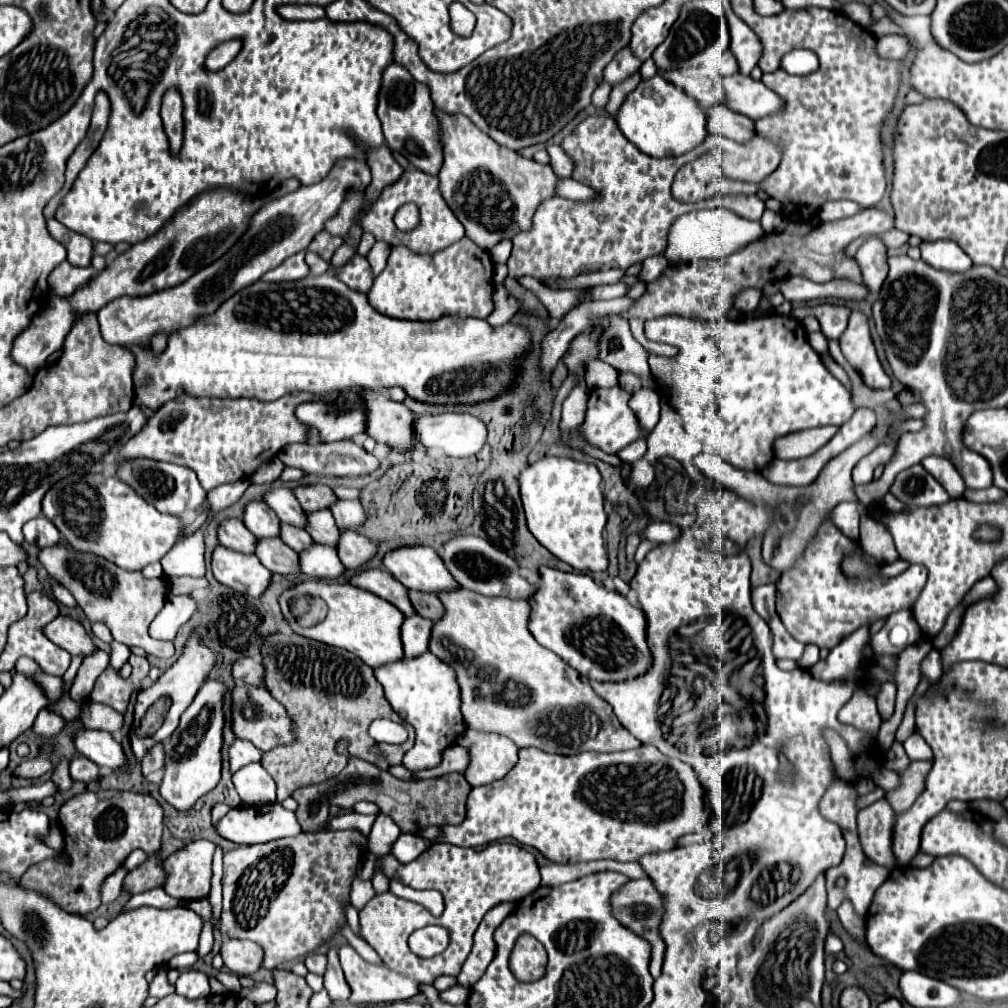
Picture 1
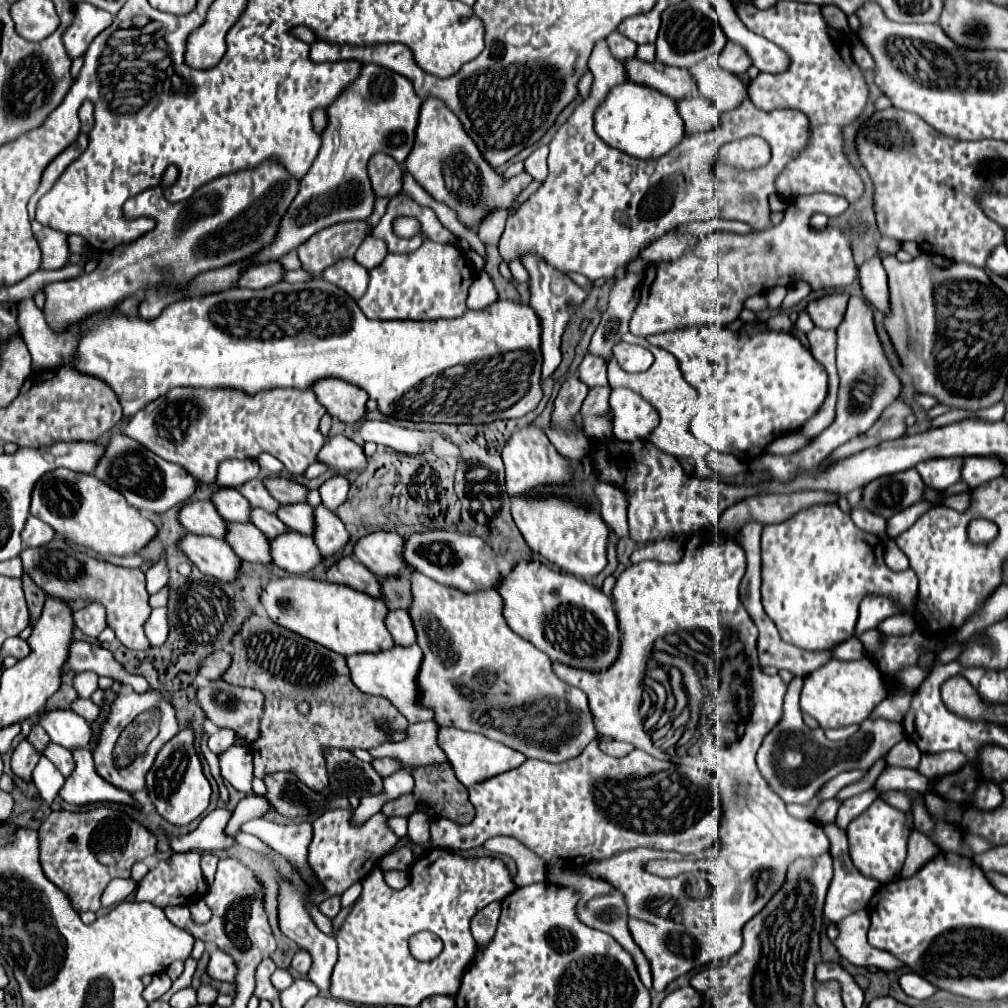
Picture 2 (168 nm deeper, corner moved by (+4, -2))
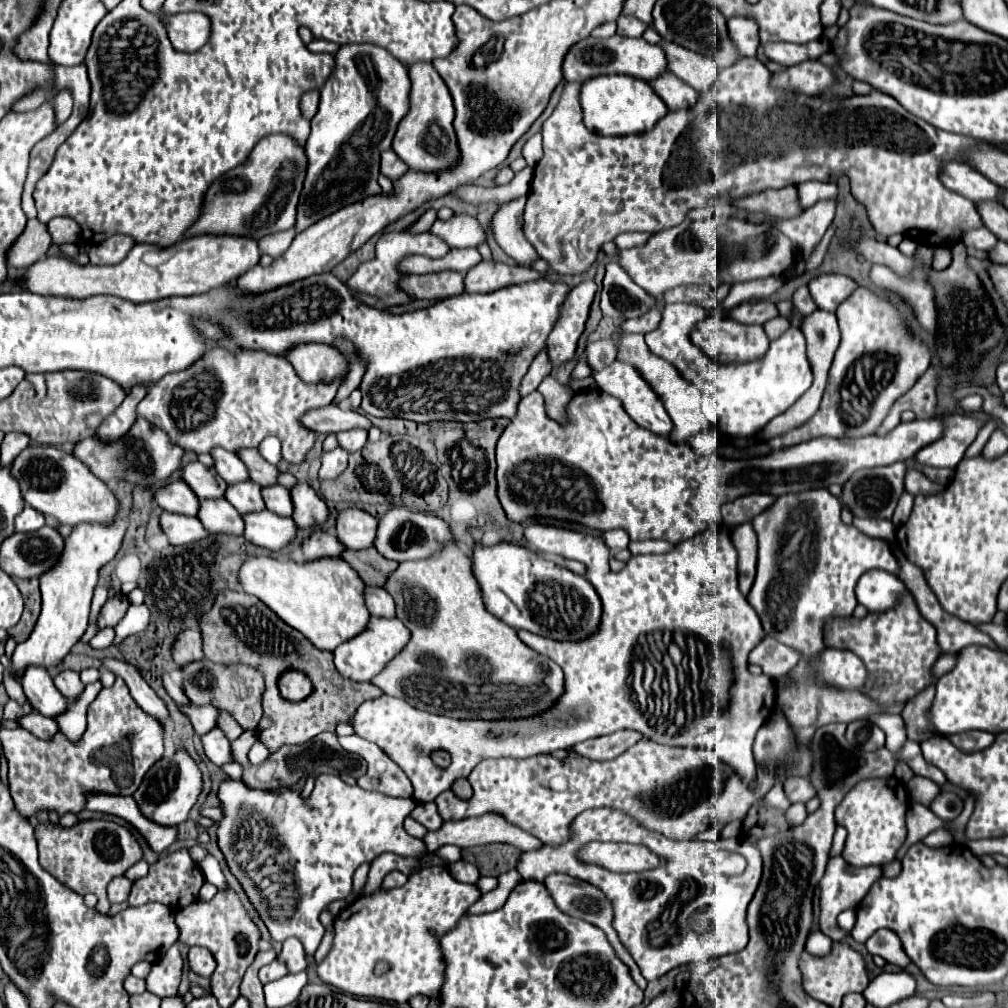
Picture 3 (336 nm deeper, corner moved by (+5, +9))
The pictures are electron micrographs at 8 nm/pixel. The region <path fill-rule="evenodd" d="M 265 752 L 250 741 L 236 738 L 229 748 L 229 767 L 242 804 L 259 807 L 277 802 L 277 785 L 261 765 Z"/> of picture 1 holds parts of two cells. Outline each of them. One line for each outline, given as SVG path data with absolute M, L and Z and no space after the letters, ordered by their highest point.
M236 738L229 748L229 767L231 773L248 766L250 763L261 763L265 752L255 747L250 741Z
M250 763L232 774L242 804L259 807L277 802L277 785L261 763Z

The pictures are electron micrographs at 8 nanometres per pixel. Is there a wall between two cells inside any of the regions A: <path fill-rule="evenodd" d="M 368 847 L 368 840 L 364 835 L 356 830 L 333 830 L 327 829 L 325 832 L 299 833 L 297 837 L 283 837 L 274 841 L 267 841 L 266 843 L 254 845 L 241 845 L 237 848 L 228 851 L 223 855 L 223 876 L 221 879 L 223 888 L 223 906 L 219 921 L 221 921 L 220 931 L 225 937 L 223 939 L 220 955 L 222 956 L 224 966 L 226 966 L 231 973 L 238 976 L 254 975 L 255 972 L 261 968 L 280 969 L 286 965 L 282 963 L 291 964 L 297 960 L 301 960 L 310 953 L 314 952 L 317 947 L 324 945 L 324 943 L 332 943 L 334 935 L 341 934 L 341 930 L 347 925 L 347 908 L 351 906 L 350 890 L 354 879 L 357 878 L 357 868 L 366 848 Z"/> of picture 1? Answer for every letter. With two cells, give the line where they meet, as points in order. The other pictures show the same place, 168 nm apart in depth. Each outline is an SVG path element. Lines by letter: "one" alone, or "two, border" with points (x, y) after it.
A: two, border (225, 937), (254, 941), (264, 954), (263, 961), (260, 964), (261, 967)

